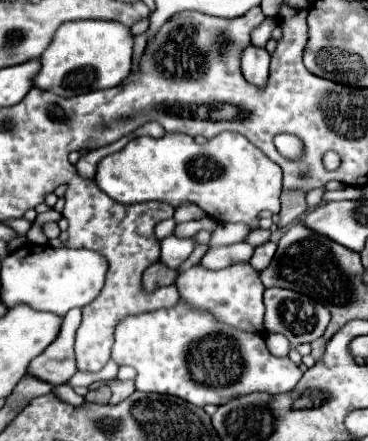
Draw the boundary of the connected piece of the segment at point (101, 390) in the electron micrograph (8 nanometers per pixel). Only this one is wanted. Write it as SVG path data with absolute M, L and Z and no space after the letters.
M98 385L98 387L92 387L90 393L86 395L86 401L94 401L94 403L108 403L110 399L110 389L106 385Z

